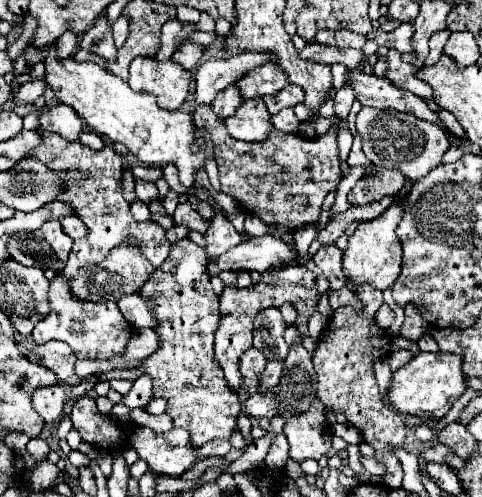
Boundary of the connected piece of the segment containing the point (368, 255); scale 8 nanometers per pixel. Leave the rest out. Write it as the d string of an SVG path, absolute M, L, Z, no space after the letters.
M394 201L376 221L362 221L356 233L348 241L348 249L344 251L344 275L354 283L370 283L376 289L390 287L400 275L402 265L402 245L396 235L396 225L404 215L404 203Z

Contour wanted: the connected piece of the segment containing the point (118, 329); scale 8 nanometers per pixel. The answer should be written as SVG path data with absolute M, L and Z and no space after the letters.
M56 275L50 281L50 307L50 313L36 323L32 339L36 343L44 343L50 339L64 341L70 345L78 359L106 359L122 353L132 335L132 327L128 325L128 321L124 321L114 301L84 301L72 297L68 279L64 275Z

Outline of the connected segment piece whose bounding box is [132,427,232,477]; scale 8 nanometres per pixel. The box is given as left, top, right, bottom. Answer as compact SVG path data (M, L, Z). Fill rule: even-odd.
M136 427L134 433L132 433L132 447L150 465L150 469L154 469L156 473L166 473L170 477L184 475L198 459L204 459L204 457L224 457L232 449L232 445L228 441L224 441L224 439L214 439L214 441L208 441L206 445L202 445L202 447L194 447L190 443L188 431L180 429L180 427L172 427L168 433L162 433L162 435L156 435L148 427Z

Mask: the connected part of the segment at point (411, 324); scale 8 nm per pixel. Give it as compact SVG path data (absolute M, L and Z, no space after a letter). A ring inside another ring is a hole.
M406 305L404 313L406 313L406 319L404 319L404 325L400 329L400 337L410 339L410 341L418 341L424 333L428 333L430 325L420 317L420 313L414 305Z

